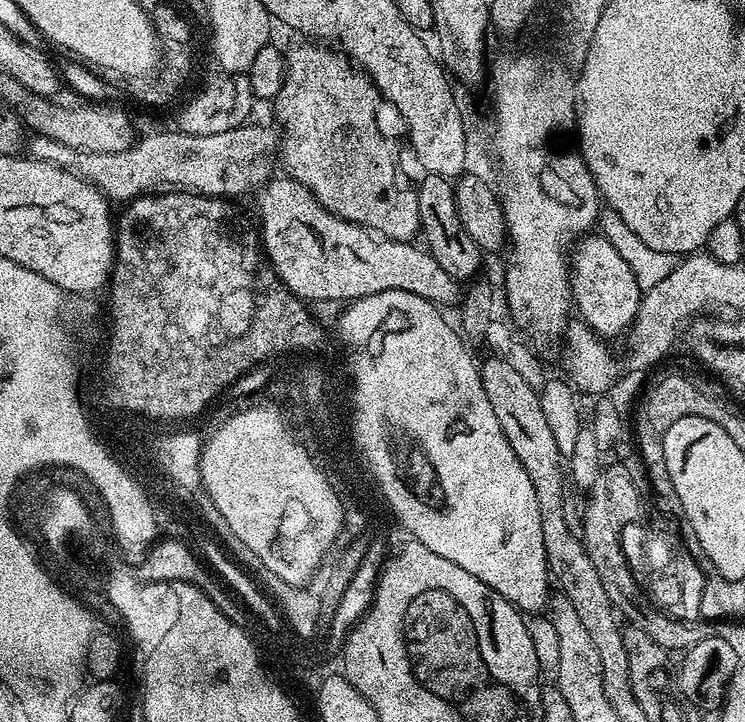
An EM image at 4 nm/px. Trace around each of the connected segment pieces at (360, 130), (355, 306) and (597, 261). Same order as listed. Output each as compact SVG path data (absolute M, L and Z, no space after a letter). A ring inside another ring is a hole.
M316 42L300 43L304 44L287 49L284 85L274 99L274 106L280 111L280 120L284 123L284 136L282 132L278 152L284 155L287 175L309 188L322 207L338 218L361 224L391 240L411 241L412 235L420 232L418 194L400 165L400 148L395 138L387 136L380 125L397 123L396 109L376 89L376 83L354 66L343 51L331 52L328 49L331 47Z
M382 290L378 294L370 294L361 300L351 301L348 308L340 316L340 340L344 343L344 352L348 355L348 368L352 371L352 425L350 431L360 436L362 450L368 452L370 466L376 468L378 482L384 484L384 492L389 492L393 506L400 511L403 522L416 532L415 543L430 546L434 554L447 558L466 570L466 574L474 574L478 582L486 582L490 590L502 594L511 604L515 604L524 614L540 614L549 607L548 584L550 573L546 562L546 546L542 546L542 518L538 518L538 498L532 496L532 483L526 475L522 462L518 462L518 454L510 450L510 442L506 442L506 434L502 434L502 426L498 426L498 418L490 407L490 398L486 398L486 390L482 386L480 364L468 353L469 345L465 337L455 327L444 321L439 307L431 304L418 294L410 294L406 290Z
M603 234L595 235L577 240L570 256L574 308L577 313L580 311L579 319L597 336L609 338L608 336L620 336L623 332L625 335L636 320L642 293L622 254L618 254L618 250L610 246Z

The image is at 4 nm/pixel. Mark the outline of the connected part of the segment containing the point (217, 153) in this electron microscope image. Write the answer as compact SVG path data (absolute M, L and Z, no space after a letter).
M255 122L209 136L195 136L179 130L152 132L141 140L139 137L131 148L121 152L83 152L45 136L33 135L31 139L26 144L31 159L50 162L81 176L114 202L127 202L161 192L197 192L200 196L221 198L251 193L273 179L272 152L274 156L278 144L277 133L275 136L270 129Z

